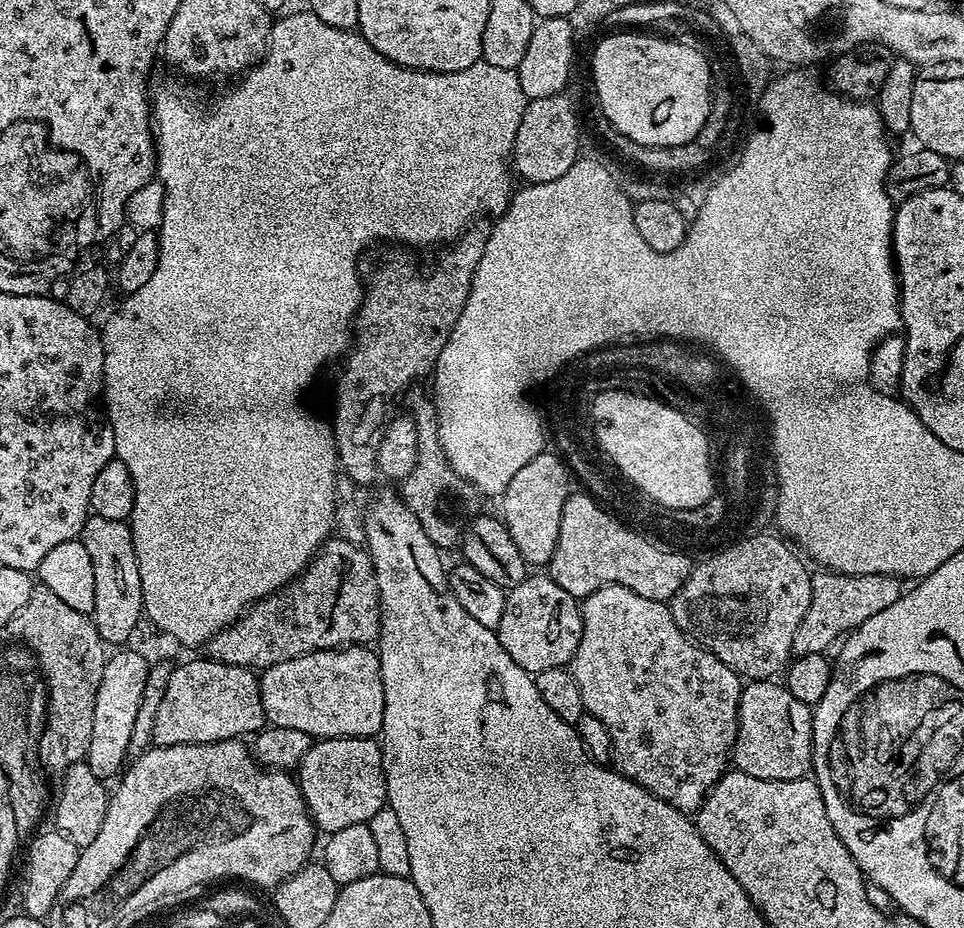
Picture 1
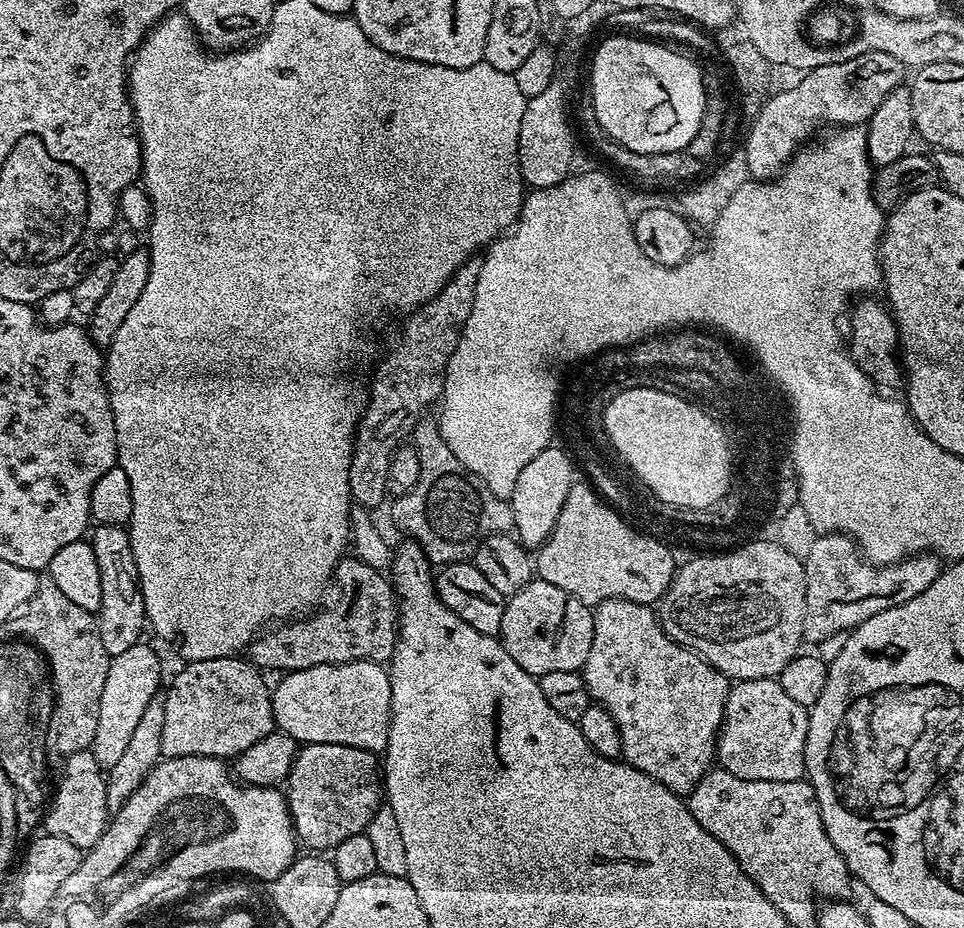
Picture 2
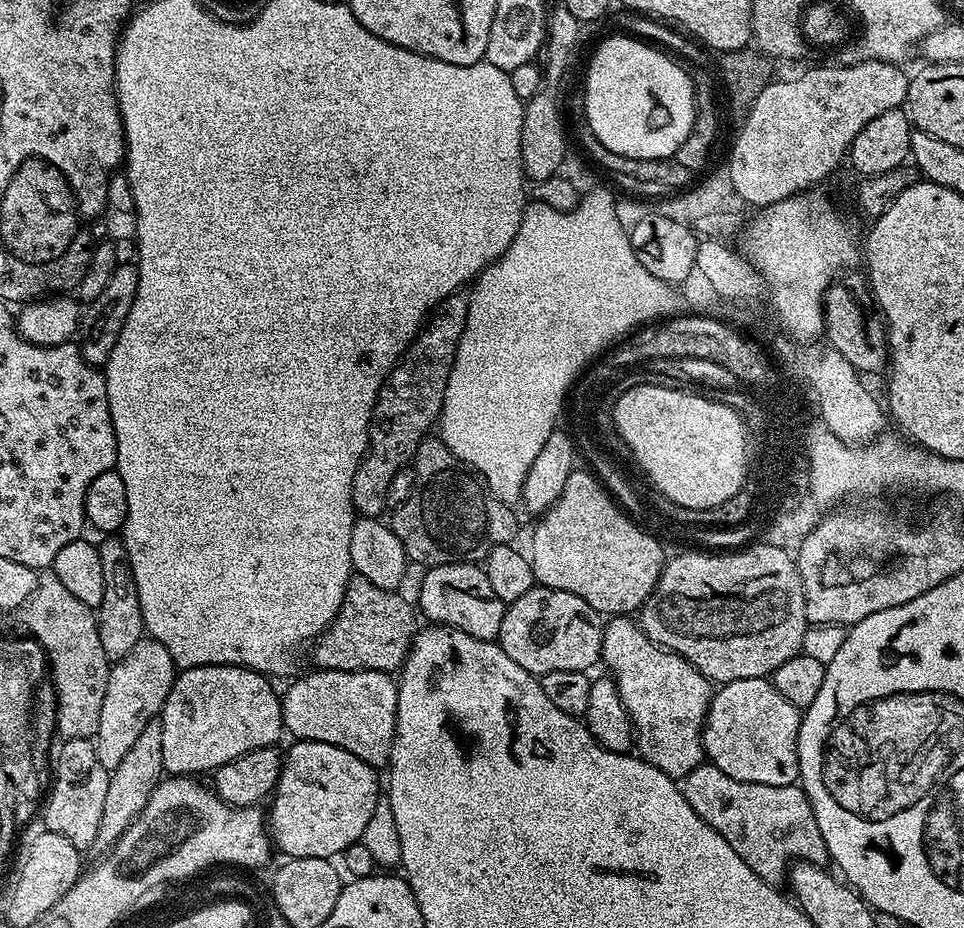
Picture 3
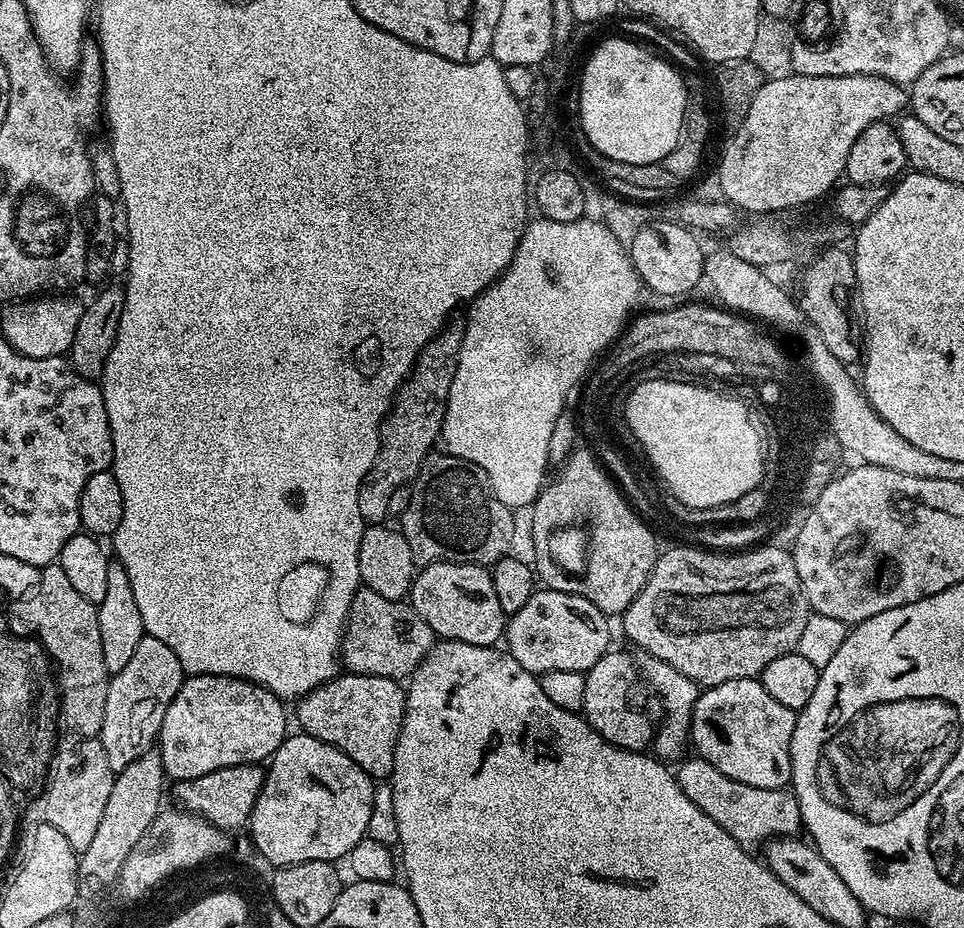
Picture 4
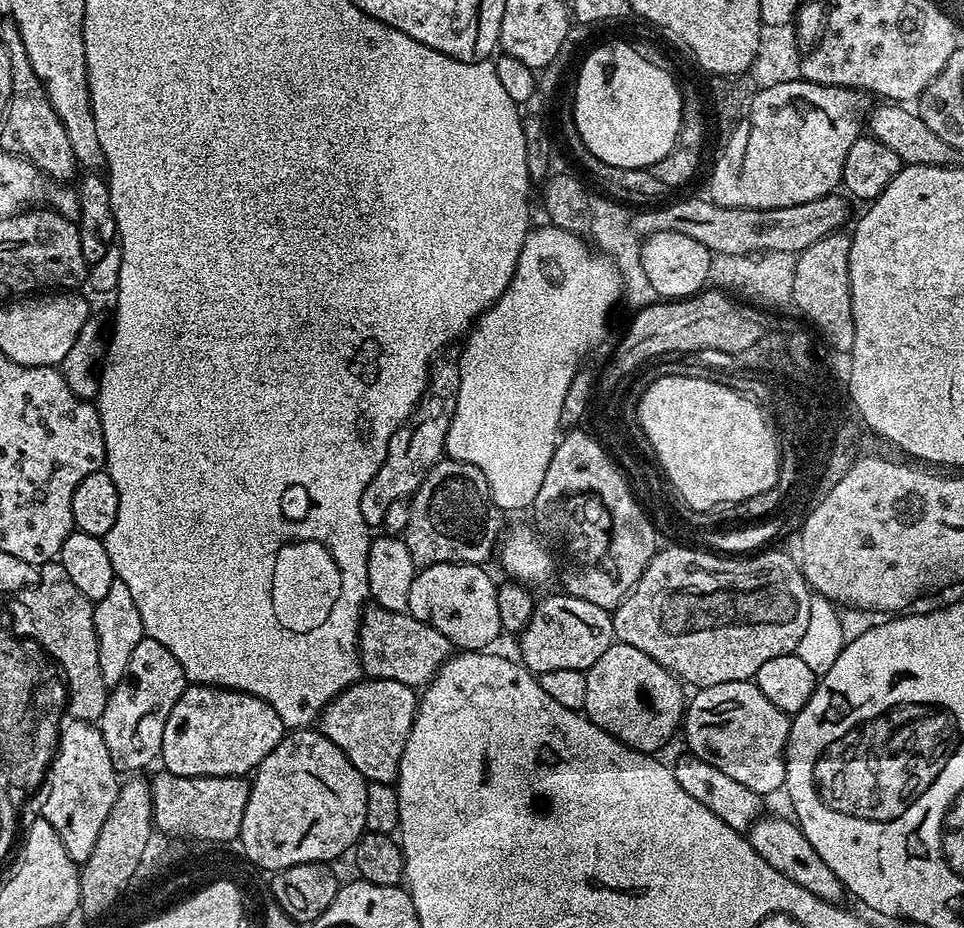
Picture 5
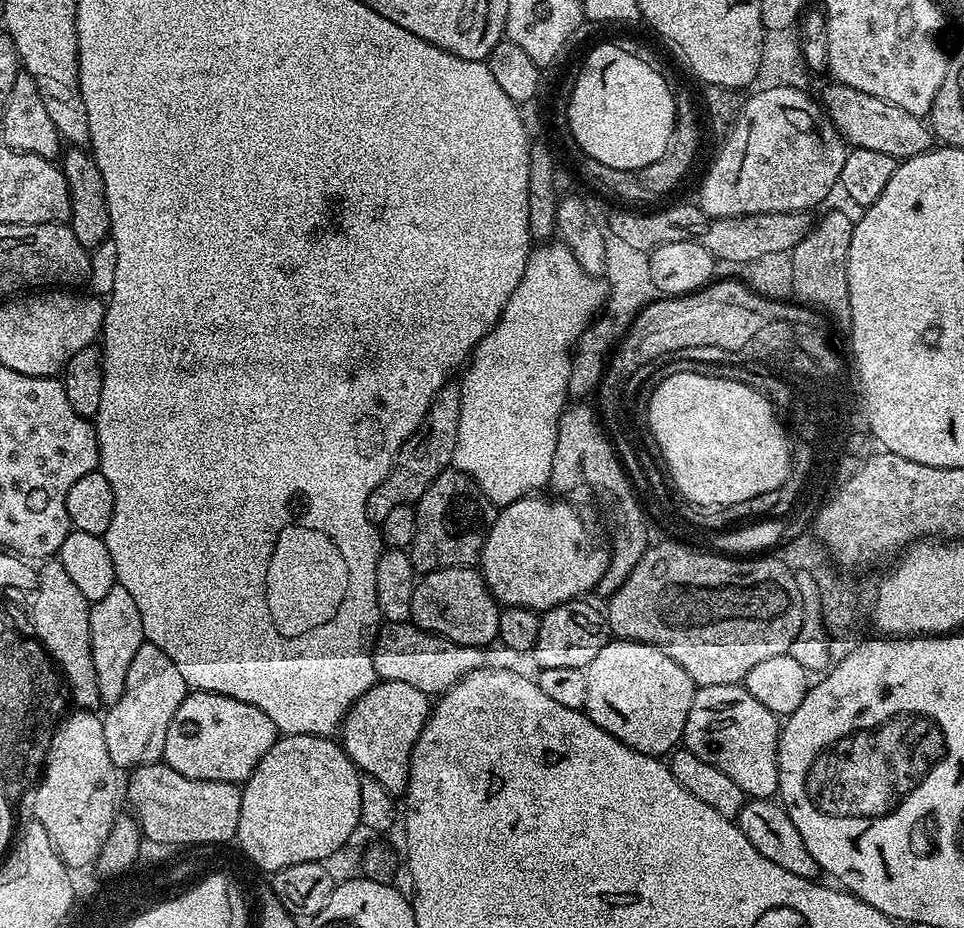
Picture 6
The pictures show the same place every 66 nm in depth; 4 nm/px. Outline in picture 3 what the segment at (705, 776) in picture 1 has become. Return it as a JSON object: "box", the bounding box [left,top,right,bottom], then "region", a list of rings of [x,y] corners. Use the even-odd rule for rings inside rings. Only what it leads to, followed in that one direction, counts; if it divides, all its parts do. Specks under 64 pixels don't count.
{"box":[600,614,714,778],"region":[[[628,614],[613,616],[605,623],[600,660],[612,671],[608,672],[615,681],[617,693],[634,725],[634,748],[640,759],[673,778],[688,776],[690,770],[705,763],[702,733],[714,695],[713,681],[707,680],[689,660],[677,652],[669,652],[652,641],[639,623]]]}

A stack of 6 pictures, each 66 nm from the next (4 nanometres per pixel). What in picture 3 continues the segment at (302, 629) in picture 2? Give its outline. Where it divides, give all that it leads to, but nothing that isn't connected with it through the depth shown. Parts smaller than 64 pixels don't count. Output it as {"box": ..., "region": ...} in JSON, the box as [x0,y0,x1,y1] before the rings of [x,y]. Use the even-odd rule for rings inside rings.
{"box":[311,575,418,674],"region":[[[353,575],[344,589],[339,614],[311,645],[312,660],[316,663],[313,665],[320,670],[374,670],[389,674],[403,668],[412,642],[416,639],[418,623],[414,608],[412,613],[411,606],[400,595],[399,591],[383,589],[365,577]]]}

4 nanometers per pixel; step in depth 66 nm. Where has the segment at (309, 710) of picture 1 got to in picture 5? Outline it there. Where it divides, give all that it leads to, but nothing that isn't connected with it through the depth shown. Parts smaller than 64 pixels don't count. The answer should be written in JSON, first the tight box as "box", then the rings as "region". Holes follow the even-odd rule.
{"box":[318,678,417,785],"region":[[[361,678],[338,693],[318,717],[318,731],[330,738],[350,758],[350,762],[374,784],[395,785],[402,750],[414,726],[417,689],[397,680]]]}

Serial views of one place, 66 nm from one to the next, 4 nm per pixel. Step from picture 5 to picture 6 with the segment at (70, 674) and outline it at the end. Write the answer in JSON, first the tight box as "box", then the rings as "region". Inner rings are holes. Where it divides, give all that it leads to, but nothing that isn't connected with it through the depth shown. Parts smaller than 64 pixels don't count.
{"box":[28,558,101,710],"region":[[[48,558],[39,565],[36,591],[31,593],[30,600],[32,613],[29,614],[28,620],[32,623],[31,635],[39,640],[62,673],[71,703],[73,700],[76,703],[73,705],[80,710],[99,709],[101,702],[98,694],[98,674],[94,674],[94,654],[90,642],[90,601],[84,597],[82,590],[78,590],[78,586],[74,586],[74,582],[70,582],[70,574],[66,574],[66,569],[60,565],[59,559]]]}

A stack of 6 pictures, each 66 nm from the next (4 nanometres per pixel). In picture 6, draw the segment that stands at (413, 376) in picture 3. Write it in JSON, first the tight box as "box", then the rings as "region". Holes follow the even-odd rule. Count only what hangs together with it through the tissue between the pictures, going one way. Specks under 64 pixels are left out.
{"box":[366,382,460,526],"region":[[[456,382],[445,383],[436,392],[428,406],[428,413],[422,417],[420,429],[404,443],[396,455],[396,464],[390,474],[371,494],[366,502],[366,514],[373,524],[379,526],[386,514],[396,506],[415,505],[426,494],[426,486],[445,472],[452,463],[454,446],[458,438],[458,418],[460,417],[460,385]]]}

